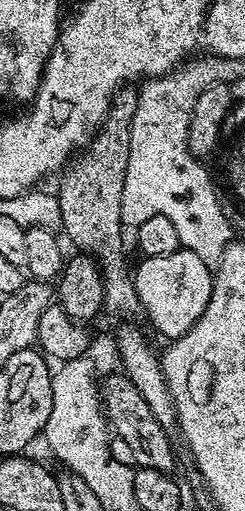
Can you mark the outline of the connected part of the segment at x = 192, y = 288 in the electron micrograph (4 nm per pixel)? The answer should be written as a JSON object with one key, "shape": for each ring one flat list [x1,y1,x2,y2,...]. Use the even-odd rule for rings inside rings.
{"shape":[[180,249,174,254,143,257,133,280,141,309,151,324,168,340,180,337,201,317,212,293,213,271,198,254]]}

